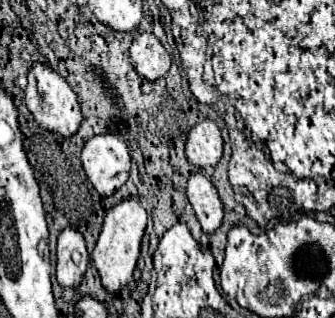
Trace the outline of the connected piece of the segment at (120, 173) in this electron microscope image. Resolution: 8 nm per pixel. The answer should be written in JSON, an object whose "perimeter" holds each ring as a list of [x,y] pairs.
{"perimeter":[[[96,135],[82,149],[82,167],[100,197],[114,195],[130,175],[130,153],[116,135]]]}

